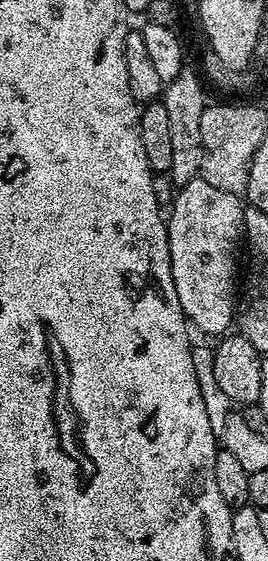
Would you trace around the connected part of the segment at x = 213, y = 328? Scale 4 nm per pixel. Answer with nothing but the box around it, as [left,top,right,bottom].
[166,178,245,338]

